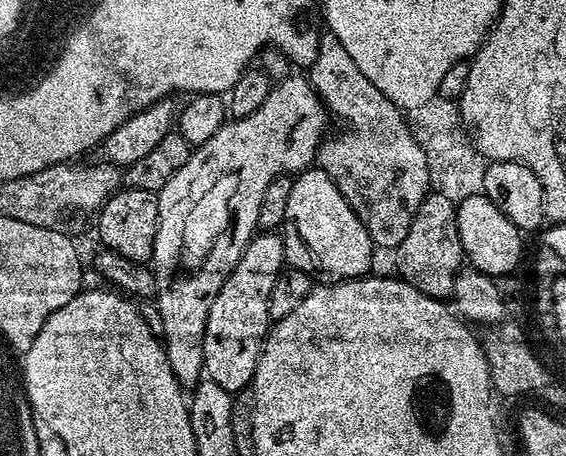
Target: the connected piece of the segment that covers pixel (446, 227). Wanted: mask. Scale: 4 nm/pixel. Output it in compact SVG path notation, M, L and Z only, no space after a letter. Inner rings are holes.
M429 193L422 205L418 205L418 213L414 213L414 221L410 221L410 233L406 233L406 241L395 248L394 255L399 278L430 297L447 300L454 289L454 277L466 263L458 237L456 203L449 197Z

